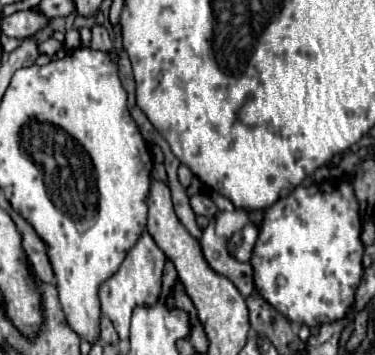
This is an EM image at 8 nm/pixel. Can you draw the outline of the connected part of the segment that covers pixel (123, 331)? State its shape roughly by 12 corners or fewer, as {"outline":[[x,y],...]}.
{"outline":[[143,232],[99,290],[101,312],[129,338],[131,312],[161,296],[165,254]]}

